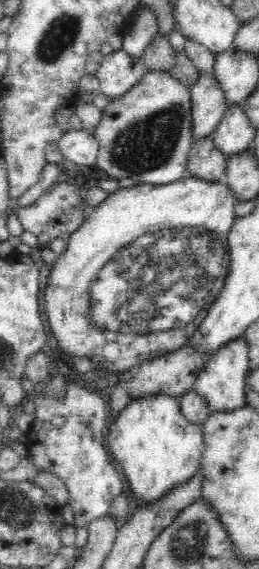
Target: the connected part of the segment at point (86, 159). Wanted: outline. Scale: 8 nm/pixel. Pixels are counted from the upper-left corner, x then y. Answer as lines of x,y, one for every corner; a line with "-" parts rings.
70,127
63,132
57,144
65,159
86,167
95,163
99,152
99,141
93,132
84,128
77,130

